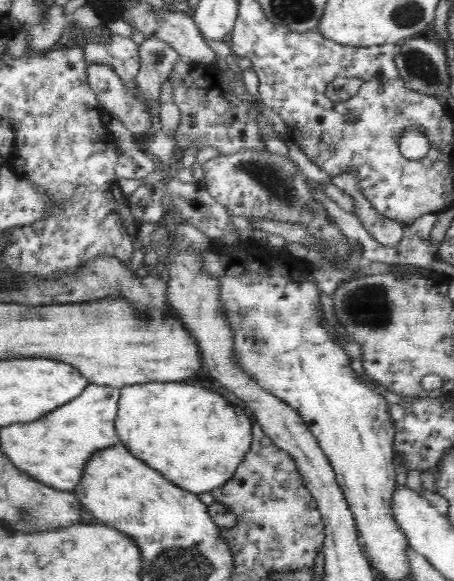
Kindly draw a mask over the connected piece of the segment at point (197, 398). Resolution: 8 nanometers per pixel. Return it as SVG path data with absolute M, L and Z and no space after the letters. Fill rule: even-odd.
M192 380L133 384L122 387L120 392L115 431L126 450L188 492L198 495L226 484L254 444L253 437L258 430L246 407L200 380L198 384L192 384Z

